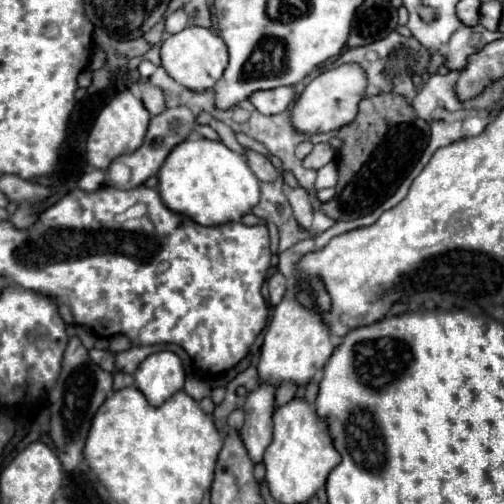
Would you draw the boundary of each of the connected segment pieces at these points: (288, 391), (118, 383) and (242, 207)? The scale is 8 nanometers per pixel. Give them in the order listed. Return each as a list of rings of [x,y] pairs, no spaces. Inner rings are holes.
[[[281,384],[277,390],[275,390],[275,408],[279,408],[279,406],[283,406],[285,402],[291,402],[293,400],[293,396],[295,396],[295,392],[297,392],[297,386],[295,384]]]
[[[117,370],[115,374],[115,380],[113,380],[113,390],[121,390],[125,386],[133,386],[133,374],[125,374],[121,370]]]
[[[187,138],[185,142],[181,142],[181,146],[175,146],[169,152],[169,158],[165,158],[165,166],[161,166],[161,170],[157,172],[157,178],[159,178],[157,188],[165,206],[169,206],[169,210],[177,210],[177,214],[185,214],[193,218],[197,224],[203,224],[203,226],[219,226],[219,224],[239,220],[259,202],[259,180],[247,166],[245,156],[229,150],[219,140]]]

